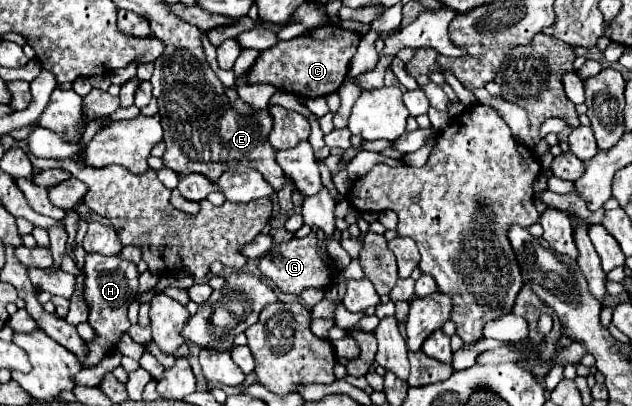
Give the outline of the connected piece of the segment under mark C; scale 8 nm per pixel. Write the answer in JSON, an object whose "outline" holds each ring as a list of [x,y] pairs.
{"outline":[[[322,26],[308,30],[306,34],[292,38],[292,40],[280,40],[276,46],[264,50],[254,66],[242,76],[246,84],[272,84],[276,90],[290,92],[302,98],[318,98],[336,92],[346,74],[348,64],[358,48],[360,34],[352,30],[344,30],[340,26]]]}

